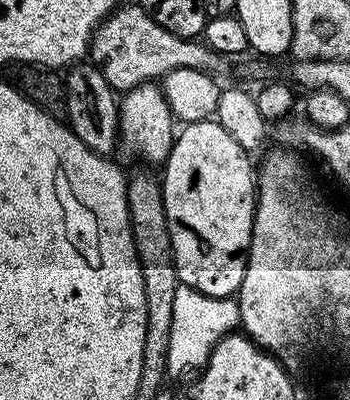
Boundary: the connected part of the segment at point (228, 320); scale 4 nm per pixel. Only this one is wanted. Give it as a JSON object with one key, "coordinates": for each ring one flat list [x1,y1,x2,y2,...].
{"coordinates":[[181,284,173,301,171,338,169,338,166,364,168,375,173,377,185,371,186,368,199,370,206,366,213,348,220,339,227,337,239,326,239,320,239,304,234,297,205,296]]}

